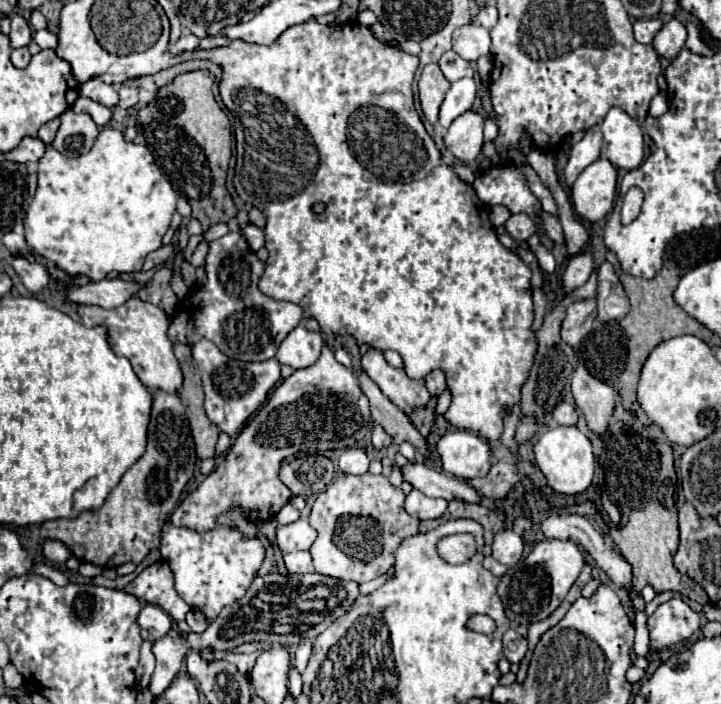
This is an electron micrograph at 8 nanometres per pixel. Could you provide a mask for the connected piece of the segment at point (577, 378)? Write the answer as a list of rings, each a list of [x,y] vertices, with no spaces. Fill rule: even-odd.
[[[583,363],[577,365],[571,379],[571,393],[577,407],[585,413],[589,429],[595,433],[605,433],[609,417],[615,407],[615,389],[607,383],[595,379]]]

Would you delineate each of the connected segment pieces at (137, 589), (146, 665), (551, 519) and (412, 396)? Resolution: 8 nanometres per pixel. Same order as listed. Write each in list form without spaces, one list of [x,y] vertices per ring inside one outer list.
[[[155,563],[143,569],[127,587],[127,593],[135,595],[139,601],[159,605],[173,621],[183,621],[191,609],[173,587],[173,573],[165,563]]]
[[[145,641],[141,645],[141,659],[139,659],[139,665],[135,669],[135,677],[137,677],[139,687],[147,687],[149,685],[153,667],[155,667],[155,657],[151,653],[151,641]]]
[[[549,515],[541,521],[541,531],[547,539],[573,539],[597,561],[605,573],[623,587],[631,587],[631,565],[605,541],[605,537],[581,515],[557,517]]]
[[[367,349],[367,353],[361,357],[361,365],[377,387],[405,413],[423,407],[431,399],[423,379],[411,381],[403,369],[391,367],[377,349]]]

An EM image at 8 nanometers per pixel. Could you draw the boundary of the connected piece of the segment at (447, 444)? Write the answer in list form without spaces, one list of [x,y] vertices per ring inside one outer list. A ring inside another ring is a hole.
[[[471,431],[445,433],[435,447],[441,469],[459,479],[483,477],[489,471],[489,443]]]

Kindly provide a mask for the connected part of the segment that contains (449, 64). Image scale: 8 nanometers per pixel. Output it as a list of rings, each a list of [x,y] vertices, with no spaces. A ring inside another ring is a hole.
[[[453,51],[443,53],[443,57],[439,59],[439,67],[441,67],[445,79],[451,81],[451,83],[453,83],[453,81],[459,81],[459,79],[463,79],[463,77],[473,77],[473,69],[471,69],[469,61],[461,59],[461,57],[459,57],[457,53],[453,53]]]

